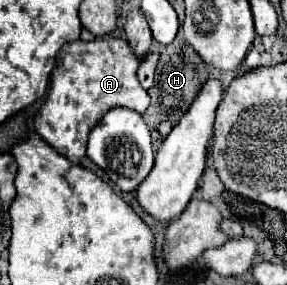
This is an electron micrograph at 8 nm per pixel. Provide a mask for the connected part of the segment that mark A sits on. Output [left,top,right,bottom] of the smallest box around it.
[33,36,149,164]

